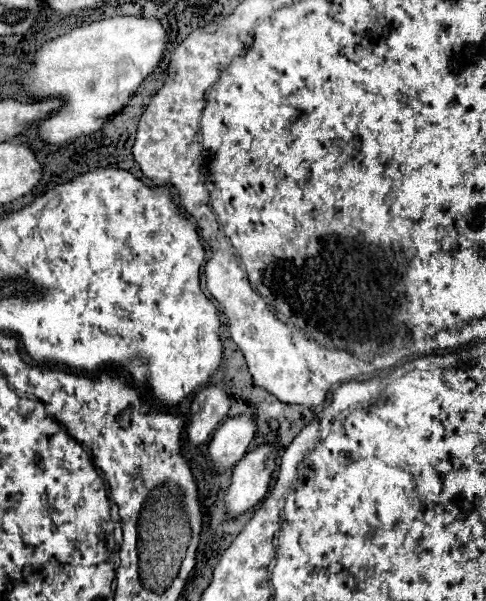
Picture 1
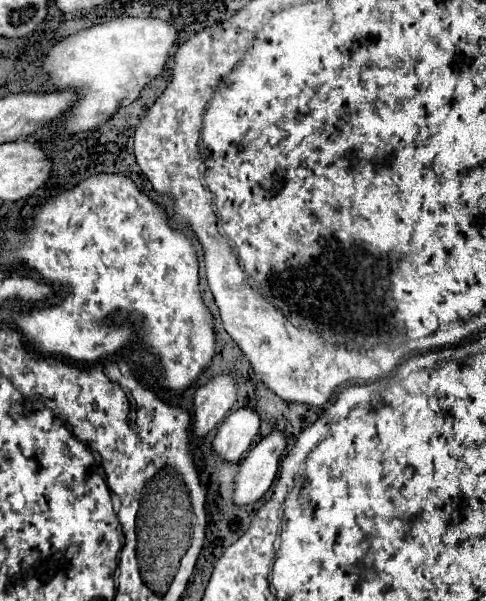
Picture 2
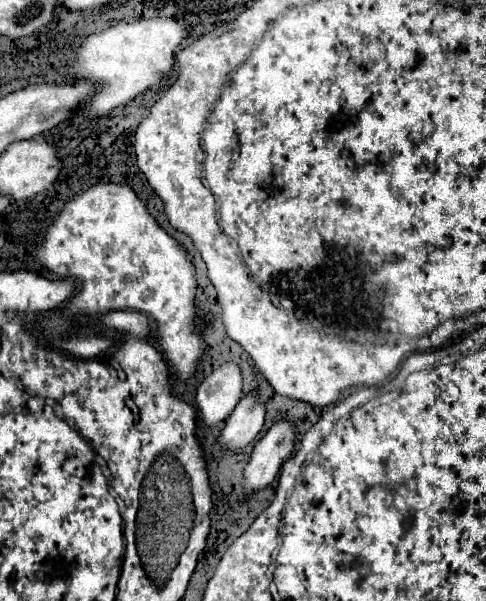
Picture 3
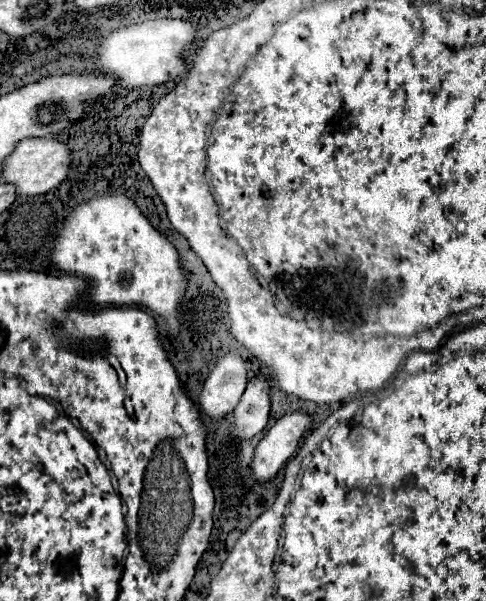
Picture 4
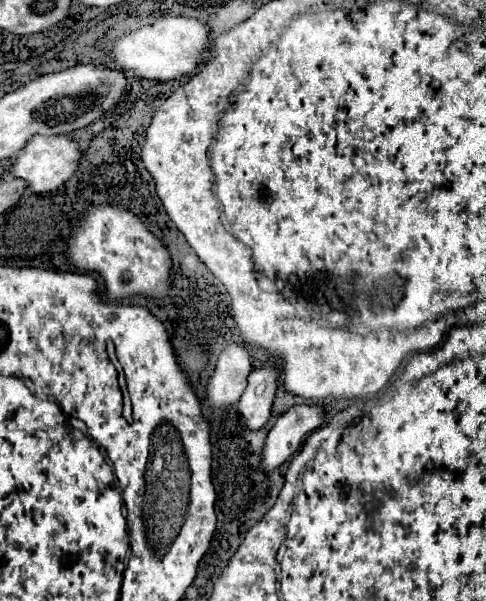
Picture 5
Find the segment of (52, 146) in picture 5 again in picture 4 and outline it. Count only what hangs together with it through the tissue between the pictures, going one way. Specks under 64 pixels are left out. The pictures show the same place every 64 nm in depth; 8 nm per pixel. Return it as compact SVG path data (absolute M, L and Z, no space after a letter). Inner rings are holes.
M26 138L18 142L14 152L4 160L2 178L4 184L14 184L18 196L36 196L56 188L68 174L70 152L66 144L48 138Z

